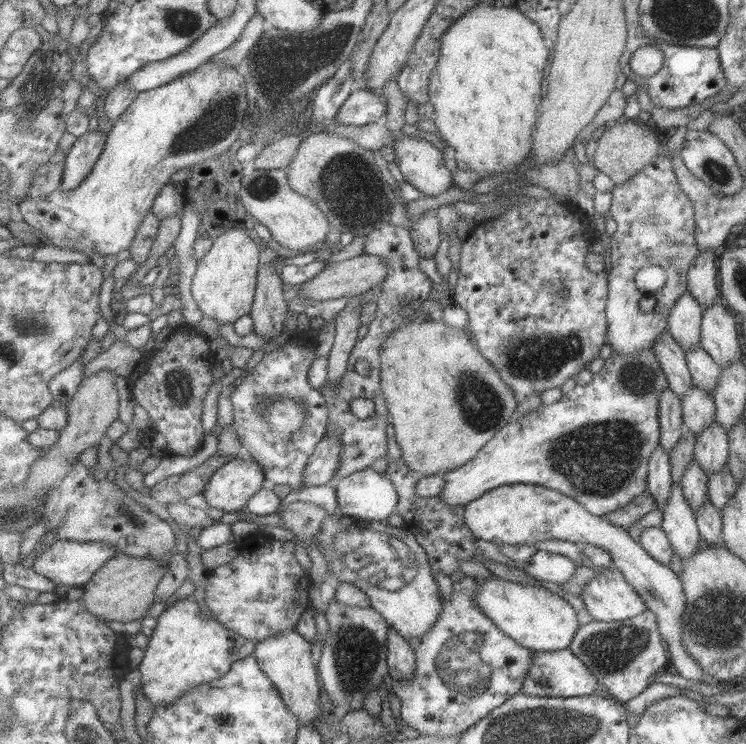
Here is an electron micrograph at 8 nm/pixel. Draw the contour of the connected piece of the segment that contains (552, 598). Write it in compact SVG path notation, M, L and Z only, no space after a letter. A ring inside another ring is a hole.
M495 576L480 579L480 584L476 586L474 592L475 602L487 618L502 629L504 634L531 651L552 652L568 649L576 630L581 625L571 604L543 586L518 584Z

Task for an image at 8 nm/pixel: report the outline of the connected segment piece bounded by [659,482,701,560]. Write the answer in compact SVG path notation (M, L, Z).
M681 484L671 485L671 494L663 508L663 522L659 526L671 541L673 551L681 560L700 550L701 535L697 528L697 519L687 504Z

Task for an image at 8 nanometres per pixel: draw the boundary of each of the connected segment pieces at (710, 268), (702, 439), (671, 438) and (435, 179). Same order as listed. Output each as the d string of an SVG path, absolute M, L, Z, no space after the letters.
M706 249L698 252L689 274L687 275L687 291L704 308L720 299L720 289L716 278L719 275L719 254Z
M716 420L696 437L695 460L707 476L726 468L729 460L729 436Z
M666 385L660 393L660 445L668 452L674 449L684 434L682 416L683 406L680 396Z
M406 136L396 145L396 162L406 181L424 195L433 197L450 189L452 176L432 138Z

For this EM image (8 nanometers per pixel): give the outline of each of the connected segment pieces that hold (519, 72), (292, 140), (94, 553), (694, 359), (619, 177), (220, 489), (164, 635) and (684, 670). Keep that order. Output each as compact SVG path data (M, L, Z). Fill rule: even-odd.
M478 4L471 10L468 10L468 13L464 14L443 35L438 65L431 76L430 103L435 108L435 116L432 120L439 129L438 134L440 134L441 140L446 141L450 146L450 151L454 153L458 169L470 170L471 172L476 171L476 173L480 174L481 178L485 178L495 173L505 175L511 171L518 172L518 166L522 166L522 164L525 165L525 168L527 167L527 162L529 162L530 155L532 155L530 149L532 149L532 141L534 141L532 139L533 131L542 113L543 98L541 88L542 78L544 78L546 70L546 62L548 62L548 53L548 43L543 37L540 28L530 18L524 16L515 6L505 8L502 4Z
M288 135L281 137L272 143L270 146L266 146L264 150L260 151L260 155L256 158L255 164L260 170L274 170L274 169L286 169L289 170L300 147L304 142L305 135Z
M58 541L36 560L33 568L56 584L84 588L98 571L118 554L109 543Z
M701 345L686 349L685 358L693 383L704 391L713 392L722 378L721 366L710 357L710 354Z
M621 120L611 124L609 130L596 140L598 146L595 150L594 162L599 172L607 174L616 185L629 181L638 171L650 164L658 155L657 135L651 130L648 123L637 120Z
M248 454L231 460L209 482L204 495L207 506L223 509L225 513L244 511L264 489L267 471L262 462Z
M193 595L185 600L178 600L163 612L158 621L158 626L151 636L150 646L146 649L146 655L142 663L137 665L144 672L145 696L156 706L160 704L174 704L188 690L224 678L231 672L236 662L254 655L259 645L259 641L246 638L246 636L238 634L236 630L230 630L216 616L212 620L202 618L202 606L198 605Z
M505 485L490 490L465 506L465 524L474 537L497 545L527 544L544 540L568 540L579 546L590 544L612 555L613 568L622 571L626 581L657 617L658 630L666 642L669 669L688 680L714 683L682 644L682 614L686 598L682 580L669 566L658 562L633 540L628 530L588 513L574 498L539 485Z

